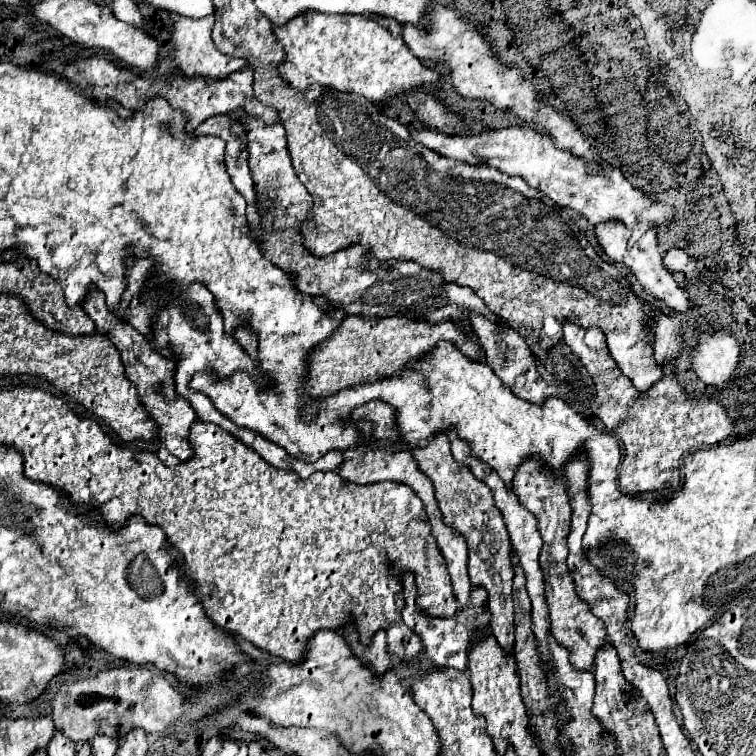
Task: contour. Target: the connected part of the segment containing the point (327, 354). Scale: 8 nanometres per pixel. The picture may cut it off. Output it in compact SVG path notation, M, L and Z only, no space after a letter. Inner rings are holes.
M350 316L342 328L338 328L338 336L330 340L330 344L322 344L318 352L314 352L314 360L310 360L310 382L314 384L314 392L334 392L334 388L342 388L342 384L358 384L358 380L374 380L374 376L390 376L394 368L402 368L410 358L424 356L430 352L430 348L438 340L450 340L454 342L462 354L466 354L470 360L484 362L484 354L478 348L478 340L474 334L466 334L460 324L452 322L440 322L440 324L428 324L428 322L414 322L404 316L392 316L392 318L362 318L362 316Z

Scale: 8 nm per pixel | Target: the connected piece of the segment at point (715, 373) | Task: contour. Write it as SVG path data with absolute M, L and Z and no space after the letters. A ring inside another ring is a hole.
M696 330L696 344L690 348L690 358L692 358L692 370L696 376L710 386L716 386L718 390L724 390L736 376L736 366L740 362L740 344L738 340L728 334L728 332L716 332L716 334L706 334Z

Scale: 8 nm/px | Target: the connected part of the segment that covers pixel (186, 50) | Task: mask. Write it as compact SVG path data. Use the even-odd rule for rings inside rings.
M180 16L174 24L172 24L172 40L174 40L174 64L178 70L182 70L186 76L206 76L206 78L226 78L228 74L240 70L246 66L244 58L232 58L222 54L212 38L212 24L214 24L214 16L204 16L200 20L194 18L186 18Z

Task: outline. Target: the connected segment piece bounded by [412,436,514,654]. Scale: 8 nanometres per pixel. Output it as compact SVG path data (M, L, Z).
M440 436L434 444L426 448L414 448L414 458L422 466L422 472L434 482L436 500L446 524L458 528L458 532L468 542L468 574L474 586L482 586L488 590L490 596L490 614L492 614L492 634L504 648L504 652L512 654L514 648L514 604L512 604L512 544L502 522L502 514L494 508L492 492L482 484L470 468L462 468L454 456L450 454L450 440L448 436Z

